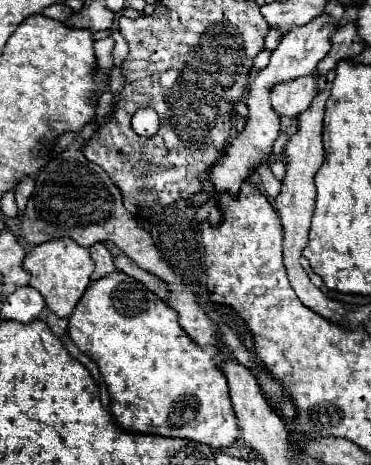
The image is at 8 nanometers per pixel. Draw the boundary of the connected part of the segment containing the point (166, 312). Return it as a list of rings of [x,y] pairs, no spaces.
[[[111,272],[103,280],[91,282],[69,316],[69,336],[83,354],[97,362],[109,386],[112,416],[123,430],[189,438],[211,448],[227,448],[237,440],[239,428],[227,396],[227,378],[219,372],[219,364],[227,358],[223,358],[221,350],[215,346],[199,348],[199,344],[179,328],[177,312],[141,282],[135,282],[135,278],[123,272]]]

